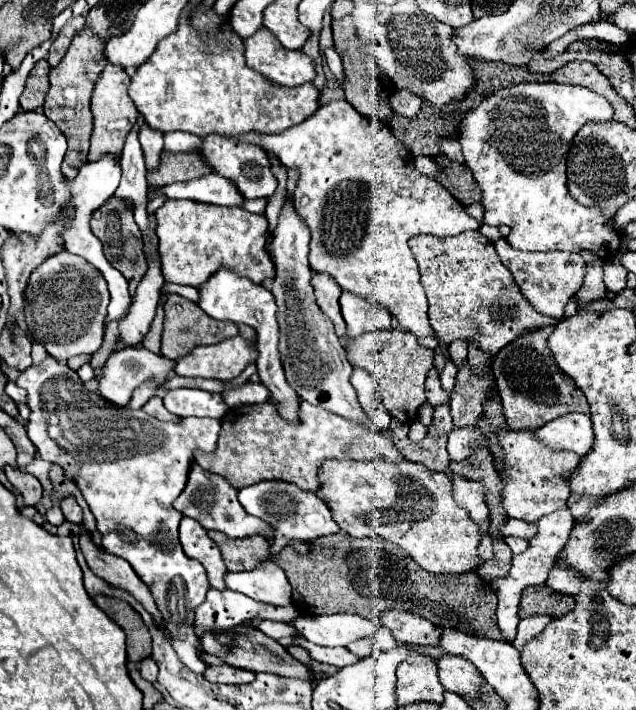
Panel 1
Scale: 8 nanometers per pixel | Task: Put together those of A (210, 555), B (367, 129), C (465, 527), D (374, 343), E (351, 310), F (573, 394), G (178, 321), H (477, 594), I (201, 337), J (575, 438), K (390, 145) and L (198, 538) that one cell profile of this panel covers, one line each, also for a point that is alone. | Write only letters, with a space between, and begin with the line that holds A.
A L
B K
C
D
E
F
G I
H
J

